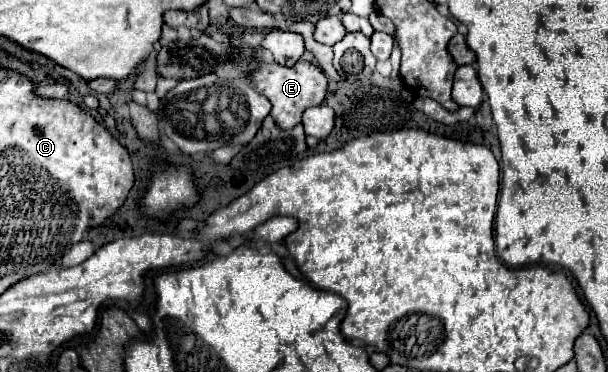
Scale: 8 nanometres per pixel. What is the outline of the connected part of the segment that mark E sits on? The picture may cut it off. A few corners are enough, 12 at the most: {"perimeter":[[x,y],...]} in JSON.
{"perimeter":[[305,60],[261,64],[251,84],[281,128],[321,104],[327,76]]}

